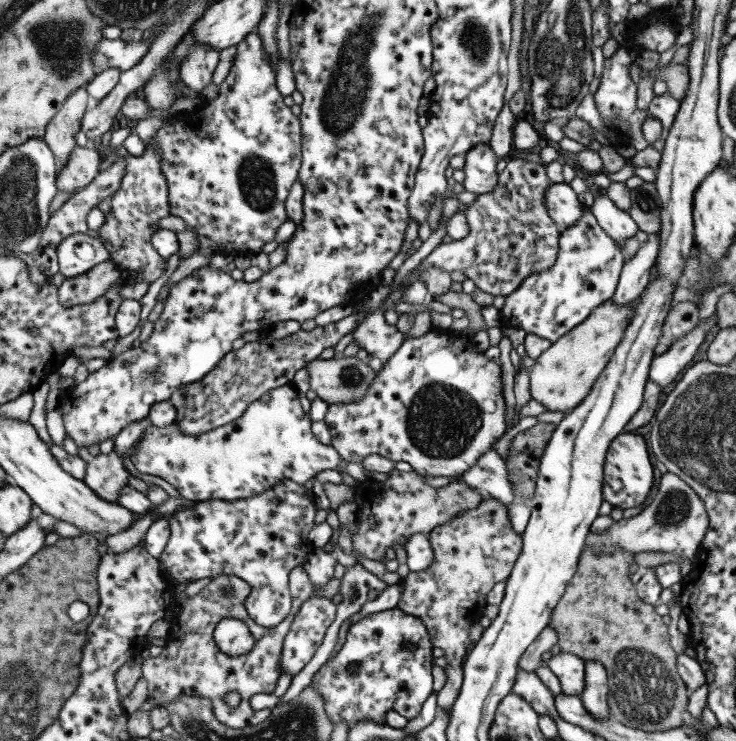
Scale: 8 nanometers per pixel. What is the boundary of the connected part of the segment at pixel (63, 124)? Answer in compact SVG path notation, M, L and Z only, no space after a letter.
M85 87L74 90L45 128L43 138L54 153L59 168L68 164L70 154L77 146L74 136L81 130L81 120L87 112L87 100L88 94Z

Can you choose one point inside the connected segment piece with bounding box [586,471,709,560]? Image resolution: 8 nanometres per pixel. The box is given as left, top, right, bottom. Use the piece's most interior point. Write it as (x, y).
(676, 521)

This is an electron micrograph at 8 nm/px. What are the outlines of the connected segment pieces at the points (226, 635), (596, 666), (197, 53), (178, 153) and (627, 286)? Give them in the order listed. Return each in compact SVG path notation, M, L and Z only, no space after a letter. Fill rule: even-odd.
M222 618L214 629L214 640L228 656L248 654L256 644L256 637L250 633L248 625L238 618Z
M584 660L585 685L580 700L594 718L611 718L608 707L608 677L603 664L596 660Z
M194 44L187 55L187 60L180 64L179 74L182 82L194 94L202 92L212 82L218 61L220 61L218 51L206 48L202 44Z
M253 30L244 37L242 42L236 46L237 56L234 61L232 70L228 72L228 76L219 84L218 96L214 100L207 101L204 106L186 112L184 114L176 114L176 118L172 118L170 122L164 120L164 126L152 134L148 141L156 141L156 145L162 149L162 171L164 177L168 181L168 203L170 203L170 215L179 216L187 224L187 228L194 227L195 233L199 240L199 247L194 254L216 255L216 252L226 252L226 250L236 250L240 254L256 254L260 253L263 246L274 241L278 228L288 220L285 209L285 200L289 195L292 184L299 178L299 170L301 167L301 122L299 117L295 116L290 107L284 104L283 96L276 87L276 79L274 68L268 59L267 53L263 50L262 38L258 36L258 32Z
M656 234L646 242L641 242L638 253L626 260L619 275L617 290L611 299L616 305L632 305L645 293L650 281L650 270L655 266L656 256L659 254L658 249L660 238Z

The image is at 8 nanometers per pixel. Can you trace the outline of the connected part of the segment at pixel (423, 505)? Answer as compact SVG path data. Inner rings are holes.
M392 469L388 479L378 482L371 478L358 482L354 487L354 502L360 508L368 508L368 512L357 514L358 527L354 530L353 550L359 555L372 560L386 559L386 550L393 548L394 544L408 543L413 535L428 535L438 526L450 522L458 514L474 510L484 496L473 486L454 479L446 486L435 488L428 485L414 470L406 472ZM376 488L378 492L372 492Z

